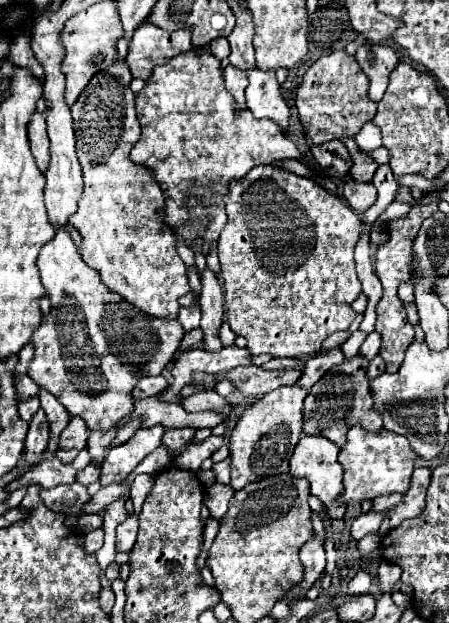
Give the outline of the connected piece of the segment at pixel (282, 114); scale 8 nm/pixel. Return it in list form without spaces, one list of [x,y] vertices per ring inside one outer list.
[[[251,68],[247,72],[247,78],[249,78],[249,86],[245,90],[247,108],[253,112],[253,116],[271,118],[285,130],[291,114],[285,98],[279,92],[279,82],[275,78],[275,72]]]

